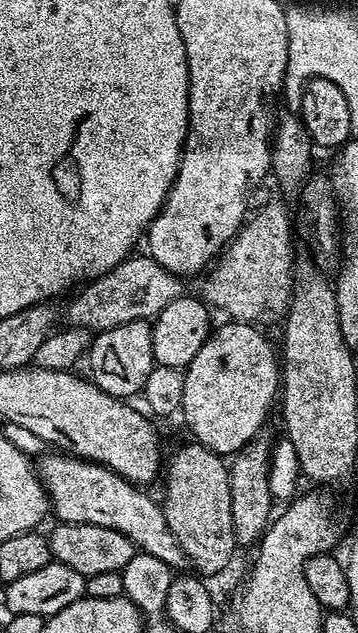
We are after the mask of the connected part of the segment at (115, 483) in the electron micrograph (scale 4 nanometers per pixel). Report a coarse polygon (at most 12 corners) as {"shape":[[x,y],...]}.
{"shape":[[45,456],[62,524],[107,526],[173,570],[186,563],[165,509],[104,464]]}

